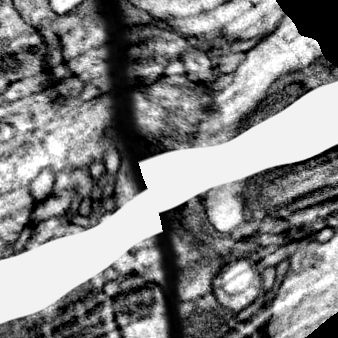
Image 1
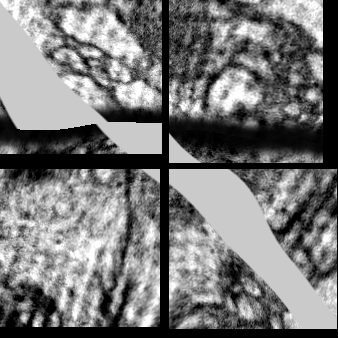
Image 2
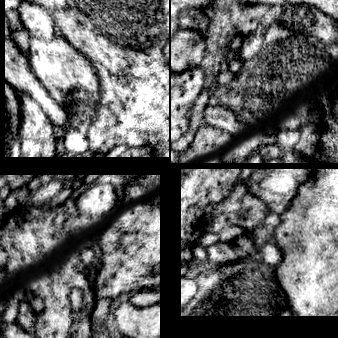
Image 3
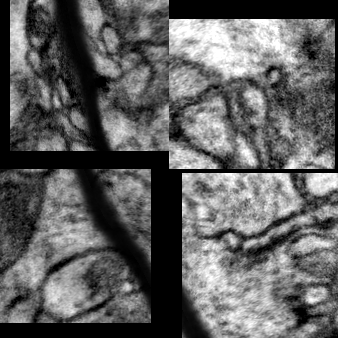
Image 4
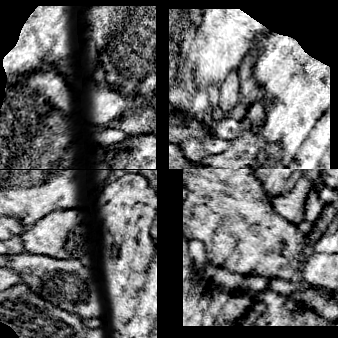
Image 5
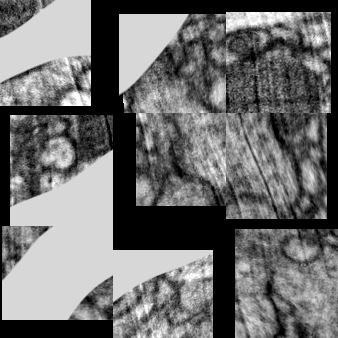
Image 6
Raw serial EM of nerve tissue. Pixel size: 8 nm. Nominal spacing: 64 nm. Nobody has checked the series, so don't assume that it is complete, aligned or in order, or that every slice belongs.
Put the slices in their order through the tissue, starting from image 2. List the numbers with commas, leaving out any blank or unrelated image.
2, 3, 6, 4, 5, 1

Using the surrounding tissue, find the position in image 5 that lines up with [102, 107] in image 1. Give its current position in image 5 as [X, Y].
[141, 256]

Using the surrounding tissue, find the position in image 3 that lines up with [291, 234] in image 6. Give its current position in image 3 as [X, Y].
[109, 181]

